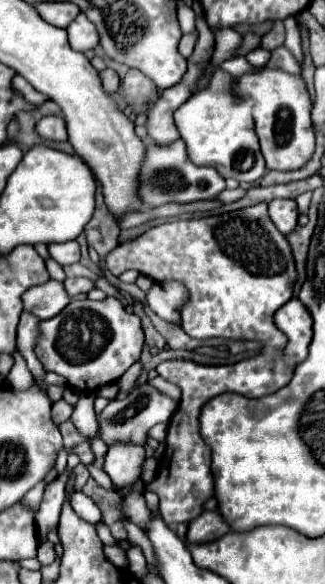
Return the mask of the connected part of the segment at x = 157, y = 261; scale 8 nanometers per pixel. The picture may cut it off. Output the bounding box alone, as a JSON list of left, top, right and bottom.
[106,203,296,347]

